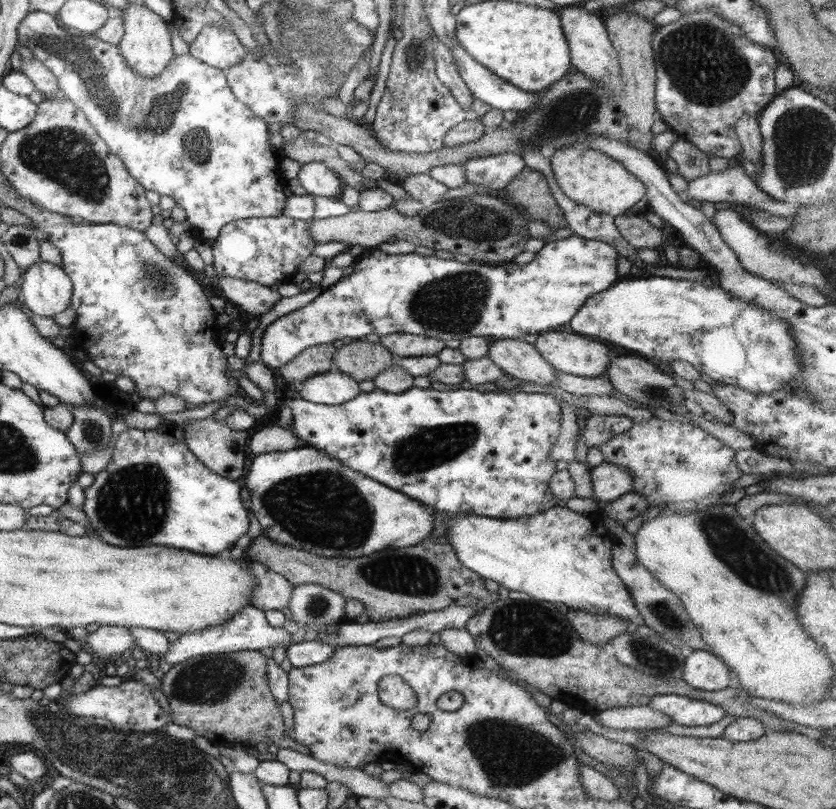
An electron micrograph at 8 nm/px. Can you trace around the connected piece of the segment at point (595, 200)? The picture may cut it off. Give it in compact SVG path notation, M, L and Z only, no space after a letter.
M582 146L559 148L550 159L552 174L569 198L594 212L615 216L625 215L635 204L645 200L646 185L633 176L619 161L592 148Z

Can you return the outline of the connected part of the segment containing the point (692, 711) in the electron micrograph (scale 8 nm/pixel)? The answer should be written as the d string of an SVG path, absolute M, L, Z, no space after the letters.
M663 694L651 699L648 707L660 711L676 724L696 730L720 722L727 714L720 706L715 706L711 702L693 700L681 695Z

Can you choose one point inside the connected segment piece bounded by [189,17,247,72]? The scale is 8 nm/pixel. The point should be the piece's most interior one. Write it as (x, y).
(219, 47)

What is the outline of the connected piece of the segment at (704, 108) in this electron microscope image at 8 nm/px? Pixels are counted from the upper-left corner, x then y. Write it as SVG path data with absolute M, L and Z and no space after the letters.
M711 12L710 15L707 15L707 13L703 15L699 13L684 13L684 17L678 19L678 21L674 21L668 25L658 26L658 29L652 35L652 48L656 69L656 111L660 113L660 118L668 125L668 128L680 138L695 144L705 153L708 152L708 154L712 154L712 157L723 157L729 160L733 156L740 154L743 148L736 135L736 122L742 119L742 116L758 116L761 112L764 112L764 108L767 108L768 104L774 100L777 94L775 70L781 59L778 58L772 49L766 48L763 44L756 44L755 42L749 41L743 36L739 26L727 20L722 20L715 12Z

